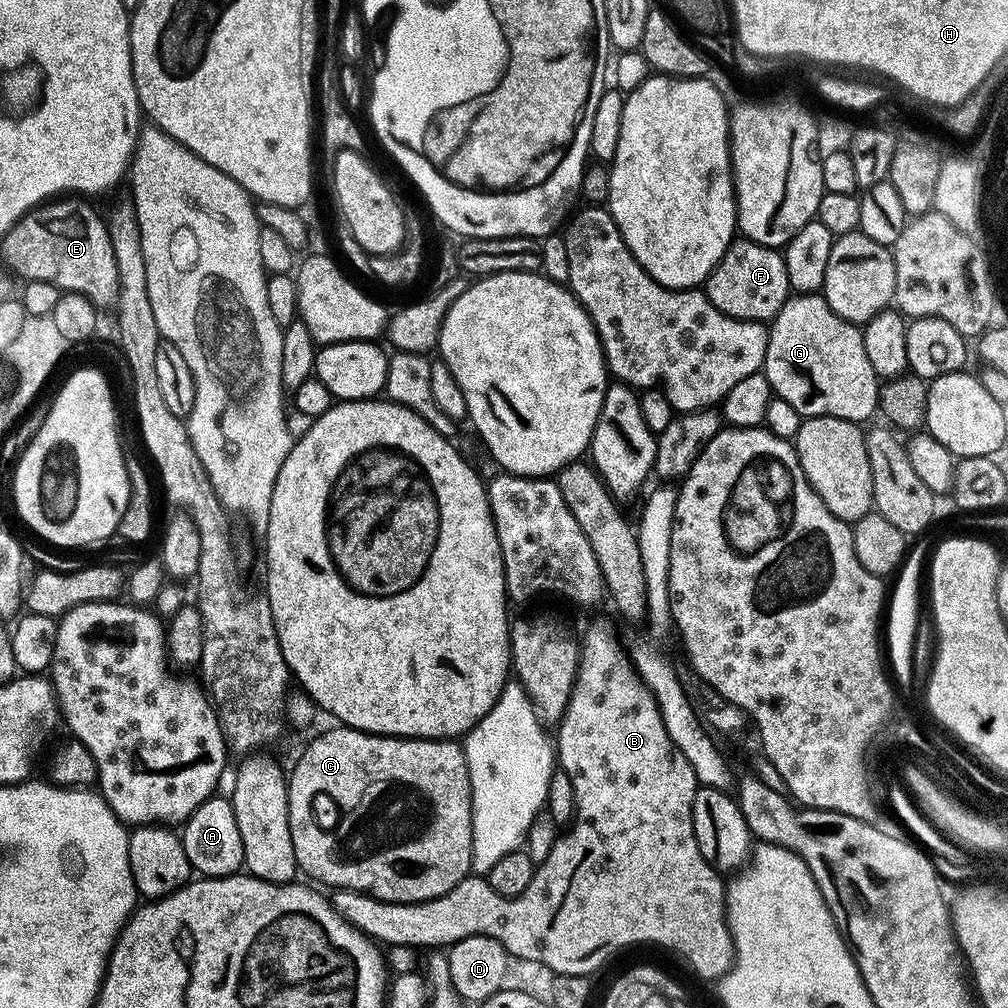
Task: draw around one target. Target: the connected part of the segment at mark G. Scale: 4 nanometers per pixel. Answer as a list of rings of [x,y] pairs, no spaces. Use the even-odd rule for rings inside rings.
[[[792,294],[782,310],[770,321],[766,358],[762,369],[770,382],[775,399],[790,402],[801,418],[809,416],[833,416],[860,424],[878,412],[881,381],[876,375],[870,358],[866,358],[863,331],[857,325],[846,322],[824,301],[820,294]]]

